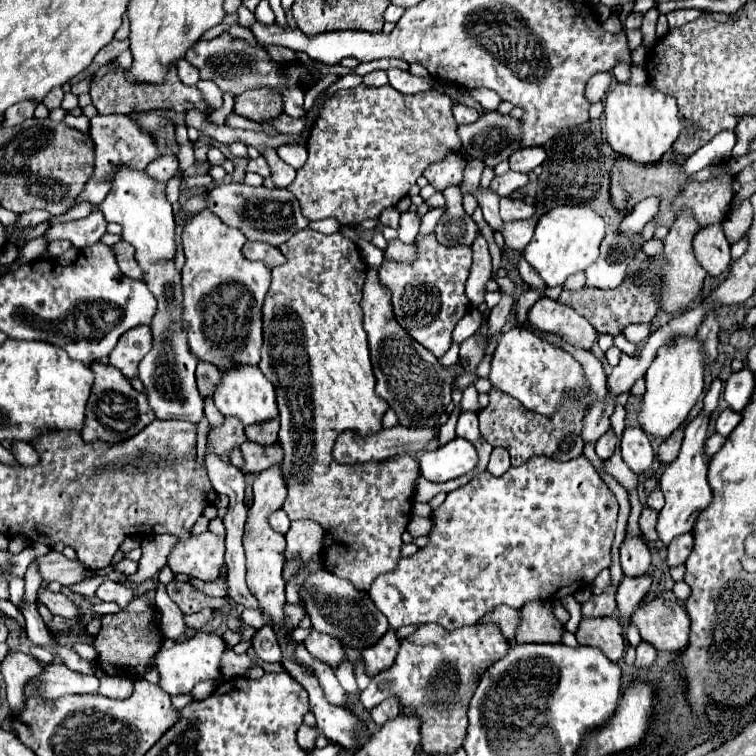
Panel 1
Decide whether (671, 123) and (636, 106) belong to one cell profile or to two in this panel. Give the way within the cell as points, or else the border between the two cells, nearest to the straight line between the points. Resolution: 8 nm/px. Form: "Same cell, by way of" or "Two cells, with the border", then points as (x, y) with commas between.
Same cell, by way of (655, 115)

